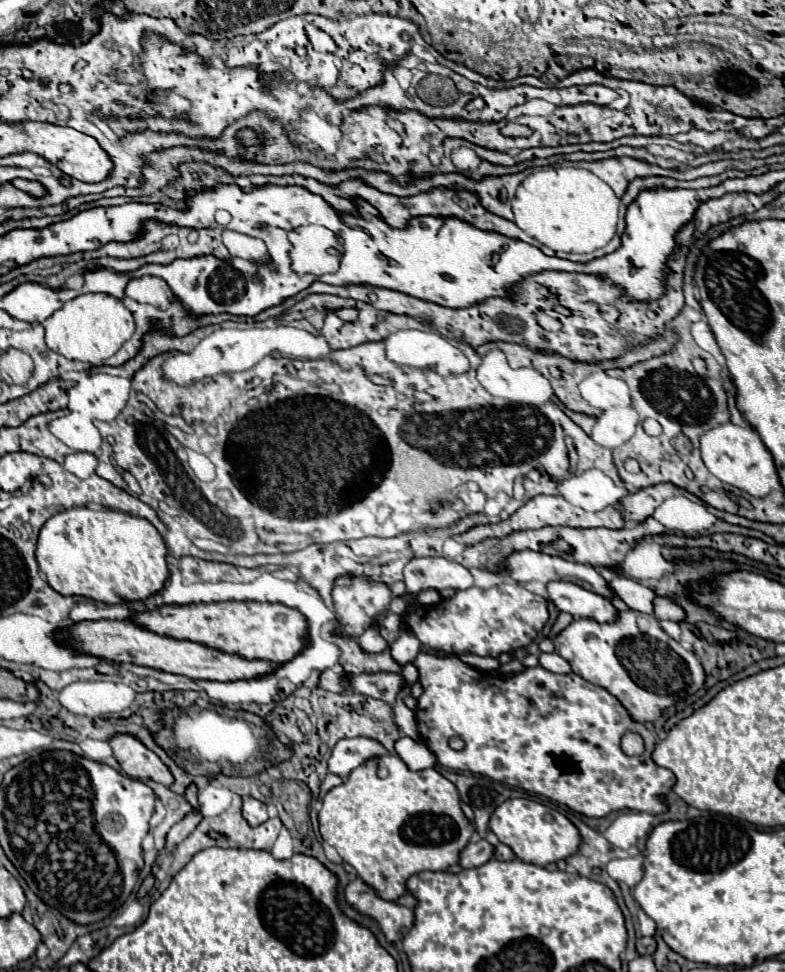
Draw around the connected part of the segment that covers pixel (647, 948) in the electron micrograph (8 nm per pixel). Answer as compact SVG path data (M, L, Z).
M644 936L636 942L638 954L654 954L656 952L656 940L652 936Z

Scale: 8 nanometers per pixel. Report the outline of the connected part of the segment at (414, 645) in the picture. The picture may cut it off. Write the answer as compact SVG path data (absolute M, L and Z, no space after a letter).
M400 634L392 644L390 644L390 656L400 664L406 666L408 662L414 662L416 654L420 652L420 642L412 638L412 634Z

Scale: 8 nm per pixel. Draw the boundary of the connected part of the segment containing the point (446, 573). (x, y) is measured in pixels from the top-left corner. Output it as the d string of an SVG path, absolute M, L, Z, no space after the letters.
M412 558L404 568L404 582L410 594L418 594L426 588L470 588L474 578L468 568L448 558Z

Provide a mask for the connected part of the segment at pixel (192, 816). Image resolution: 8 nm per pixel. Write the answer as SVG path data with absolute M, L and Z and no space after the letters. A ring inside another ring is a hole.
M192 810L186 818L182 818L178 824L174 824L172 830L166 836L166 850L170 850L172 846L176 846L178 842L182 842L200 824L200 820L202 820L202 814L196 812L196 810Z

